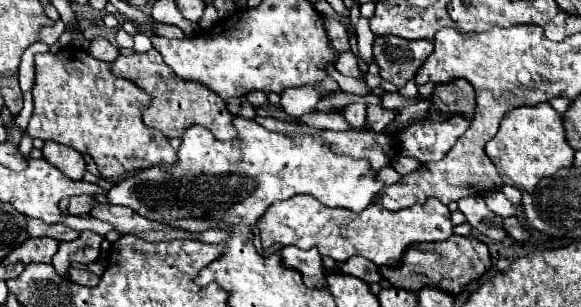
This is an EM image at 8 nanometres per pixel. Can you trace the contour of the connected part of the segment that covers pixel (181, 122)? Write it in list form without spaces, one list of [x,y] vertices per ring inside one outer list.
[[[155,48],[145,54],[119,56],[113,62],[113,70],[117,72],[117,76],[133,80],[139,88],[147,90],[153,96],[151,106],[143,112],[143,122],[151,128],[157,128],[167,138],[181,138],[183,132],[193,124],[209,128],[219,140],[233,140],[237,136],[237,130],[233,126],[233,114],[227,110],[225,100],[221,100],[215,92],[195,80],[177,78],[171,68],[163,64],[163,58]]]

